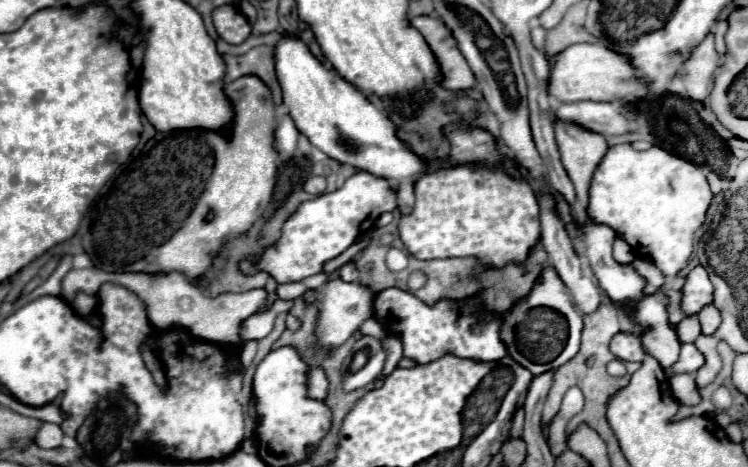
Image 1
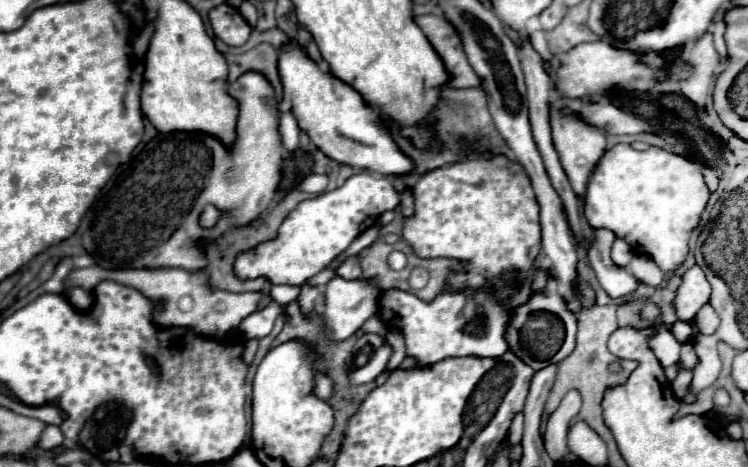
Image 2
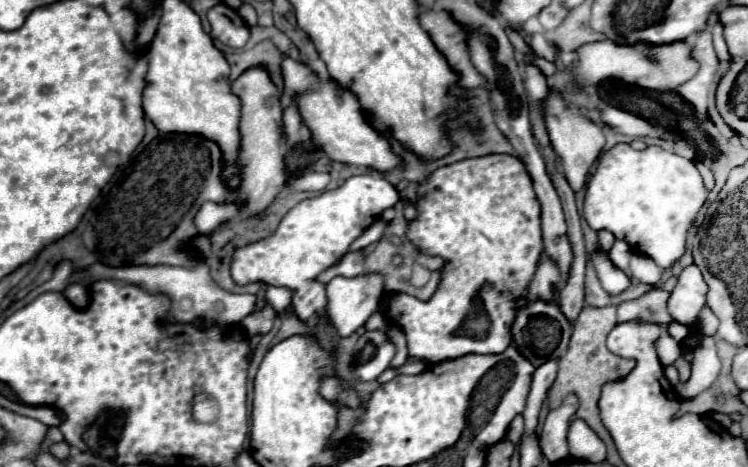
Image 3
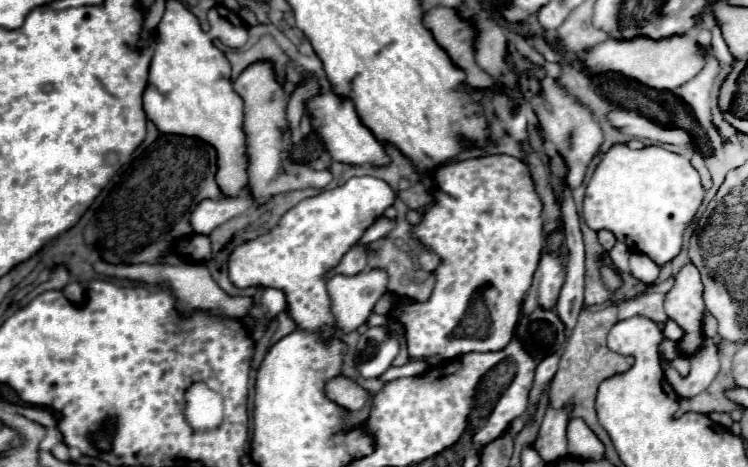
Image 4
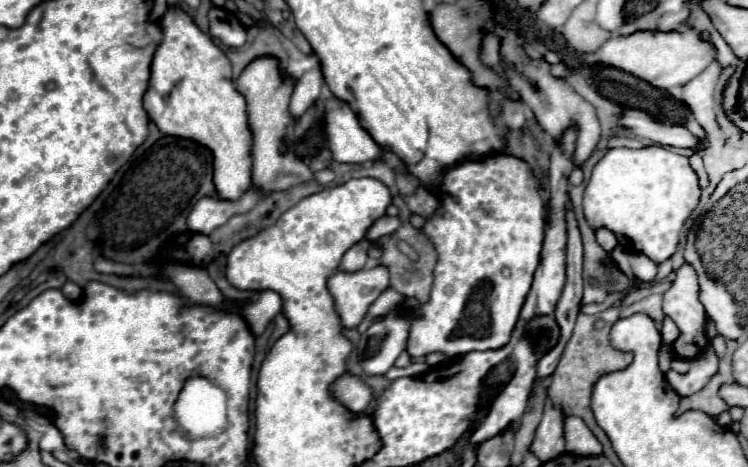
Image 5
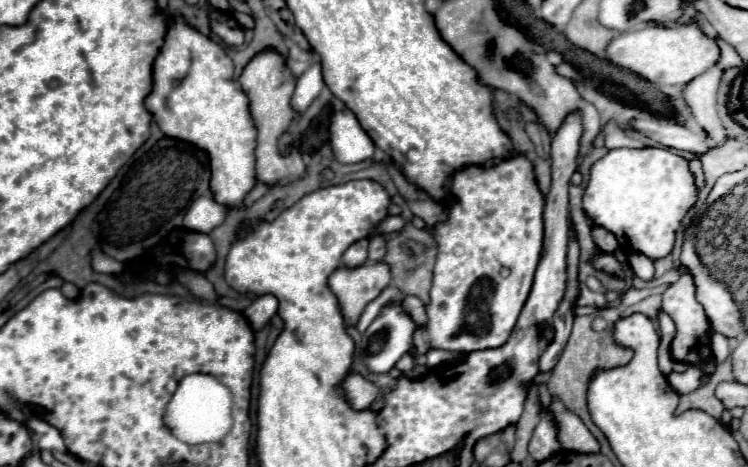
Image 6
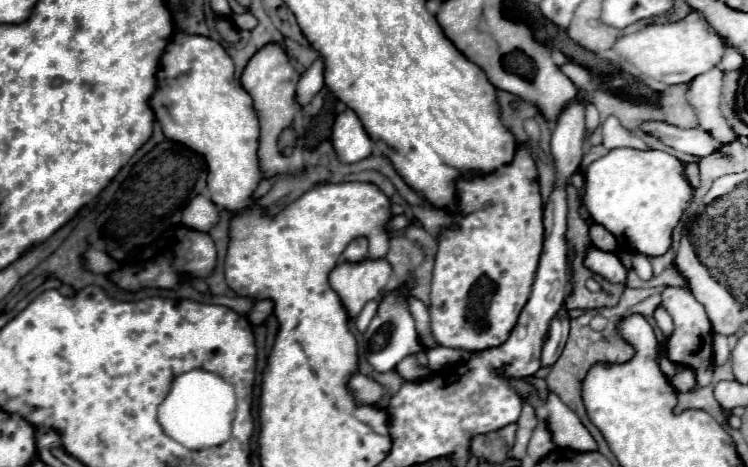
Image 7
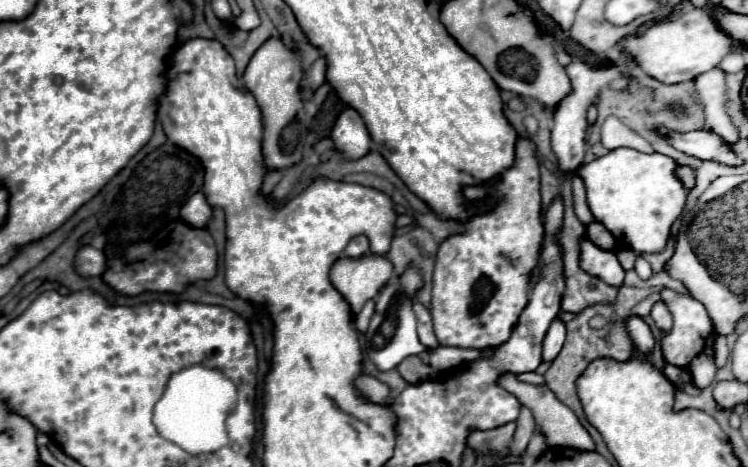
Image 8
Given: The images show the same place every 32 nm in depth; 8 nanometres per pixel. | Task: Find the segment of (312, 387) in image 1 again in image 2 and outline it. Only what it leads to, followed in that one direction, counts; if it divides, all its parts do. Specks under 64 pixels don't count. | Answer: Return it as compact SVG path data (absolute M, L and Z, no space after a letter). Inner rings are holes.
M322 372L314 374L314 394L322 400L328 400L332 396L332 380Z

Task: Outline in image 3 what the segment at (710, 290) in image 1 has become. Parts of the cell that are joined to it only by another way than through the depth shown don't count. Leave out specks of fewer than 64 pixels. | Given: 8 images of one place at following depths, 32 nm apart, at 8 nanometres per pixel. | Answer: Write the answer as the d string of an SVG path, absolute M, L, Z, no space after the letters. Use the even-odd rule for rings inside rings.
M696 264L688 266L678 276L678 284L668 300L668 310L676 322L696 328L698 314L706 304L706 294L708 294L708 284L704 282L700 268Z

